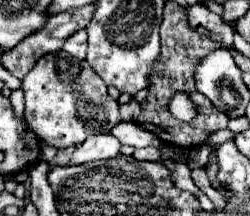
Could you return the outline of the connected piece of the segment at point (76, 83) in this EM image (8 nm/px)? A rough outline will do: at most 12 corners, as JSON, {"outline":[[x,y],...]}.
{"outline":[[58,50],[22,78],[24,116],[66,148],[120,122],[86,60]]}

